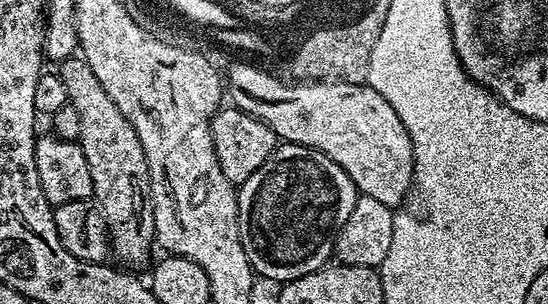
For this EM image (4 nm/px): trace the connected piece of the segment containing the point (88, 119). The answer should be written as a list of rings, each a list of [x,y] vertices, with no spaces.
[[[69,58],[63,61],[59,65],[58,75],[69,105],[81,118],[78,143],[82,154],[86,154],[86,166],[90,166],[95,207],[98,212],[100,207],[108,223],[112,252],[124,263],[121,265],[140,270],[136,268],[142,267],[151,258],[156,239],[152,217],[152,183],[148,177],[146,154],[142,154],[142,142],[138,142],[134,126],[130,126],[130,122],[122,118],[118,106],[110,102],[110,96],[102,90],[102,82],[94,78],[94,70],[90,70],[84,59]]]

